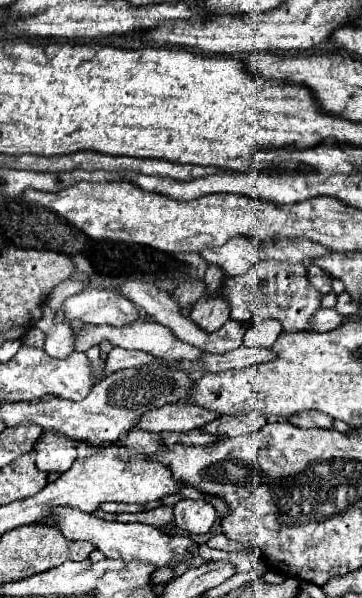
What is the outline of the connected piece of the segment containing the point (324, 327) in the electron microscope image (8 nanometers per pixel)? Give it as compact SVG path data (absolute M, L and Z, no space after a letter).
M319 309L315 315L315 323L313 323L313 331L331 331L335 327L339 327L345 321L343 313L337 313L335 309Z

